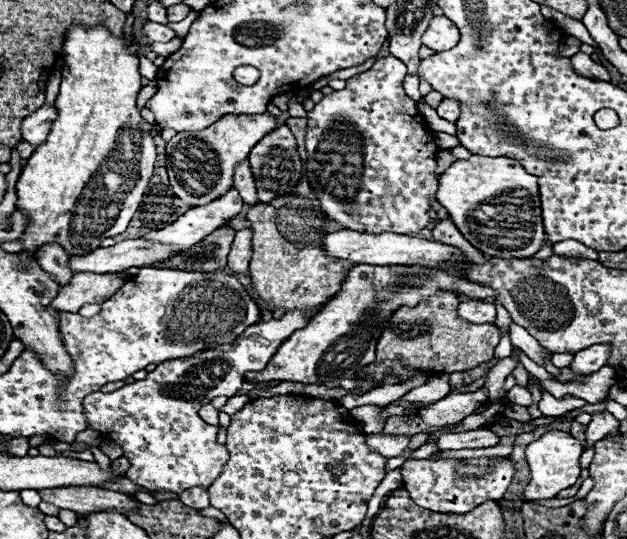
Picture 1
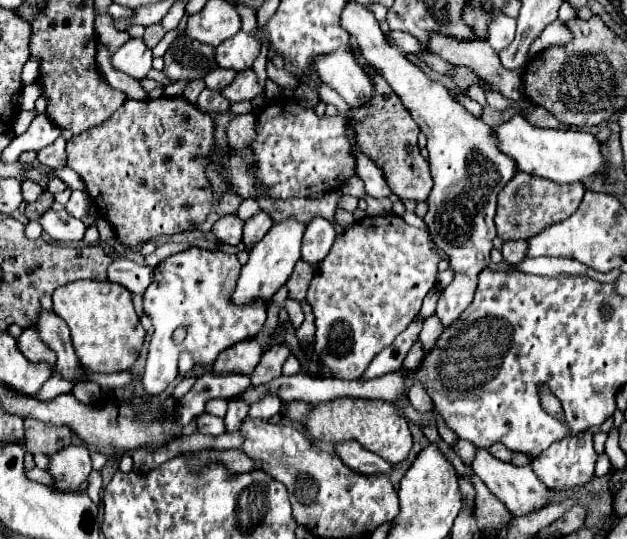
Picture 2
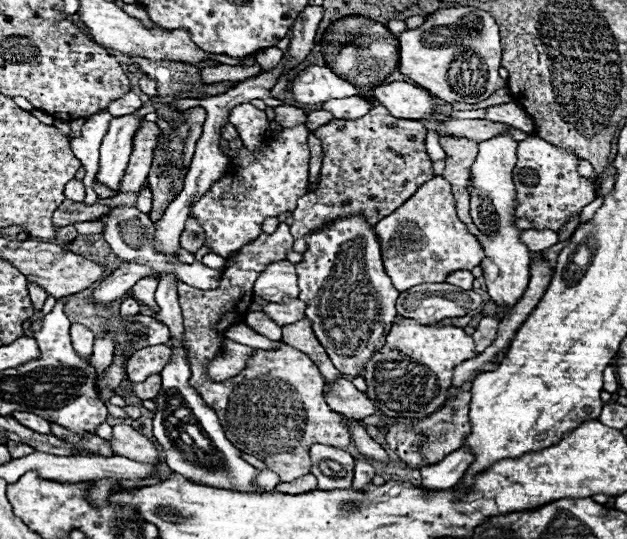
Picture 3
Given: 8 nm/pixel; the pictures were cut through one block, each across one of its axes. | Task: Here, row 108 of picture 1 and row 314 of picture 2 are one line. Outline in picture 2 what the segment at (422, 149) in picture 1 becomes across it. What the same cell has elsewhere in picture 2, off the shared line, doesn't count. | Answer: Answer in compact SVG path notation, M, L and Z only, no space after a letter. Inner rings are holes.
M396 214L374 218L366 216L344 228L336 236L336 242L326 260L318 264L316 276L312 278L306 294L318 330L314 350L320 362L326 364L342 380L358 380L366 372L372 358L382 352L382 348L392 344L392 340L404 332L404 328L408 328L408 324L418 316L424 296L436 284L438 262L440 254L434 250L430 232L406 224Z

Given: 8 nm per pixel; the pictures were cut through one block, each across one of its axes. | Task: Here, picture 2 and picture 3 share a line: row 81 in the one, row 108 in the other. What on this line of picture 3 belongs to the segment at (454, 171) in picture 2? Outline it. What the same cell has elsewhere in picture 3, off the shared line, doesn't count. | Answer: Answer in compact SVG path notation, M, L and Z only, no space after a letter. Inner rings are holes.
M390 82L374 88L374 98L380 106L384 106L394 118L406 120L424 120L434 114L436 102L434 98L408 82Z

